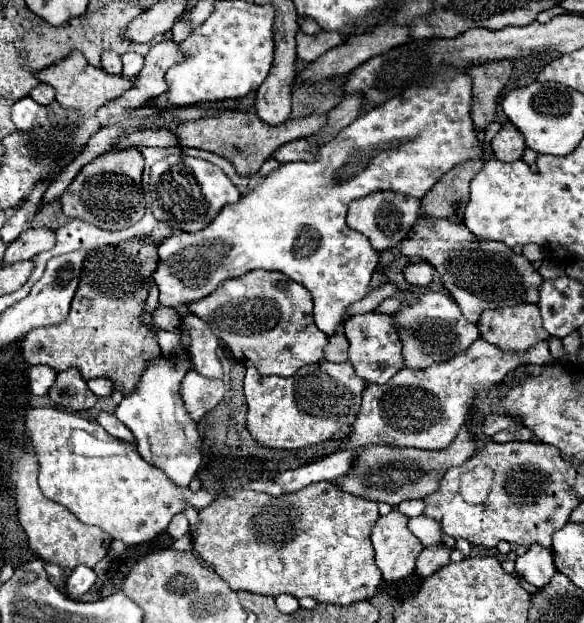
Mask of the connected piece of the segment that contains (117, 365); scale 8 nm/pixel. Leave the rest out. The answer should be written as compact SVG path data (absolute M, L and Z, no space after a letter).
M130 238L130 240L118 242L114 246L104 246L104 250L92 250L84 260L80 288L76 290L68 318L56 326L36 328L30 334L26 334L22 340L24 360L32 366L48 364L56 372L68 370L68 368L78 368L86 382L92 378L108 378L124 394L130 394L132 388L138 384L140 372L146 368L146 362L160 356L160 346L158 346L156 334L152 330L148 330L140 320L144 302L146 302L150 286L152 286L152 272L158 266L156 248L158 248L156 242L146 242L142 238Z

